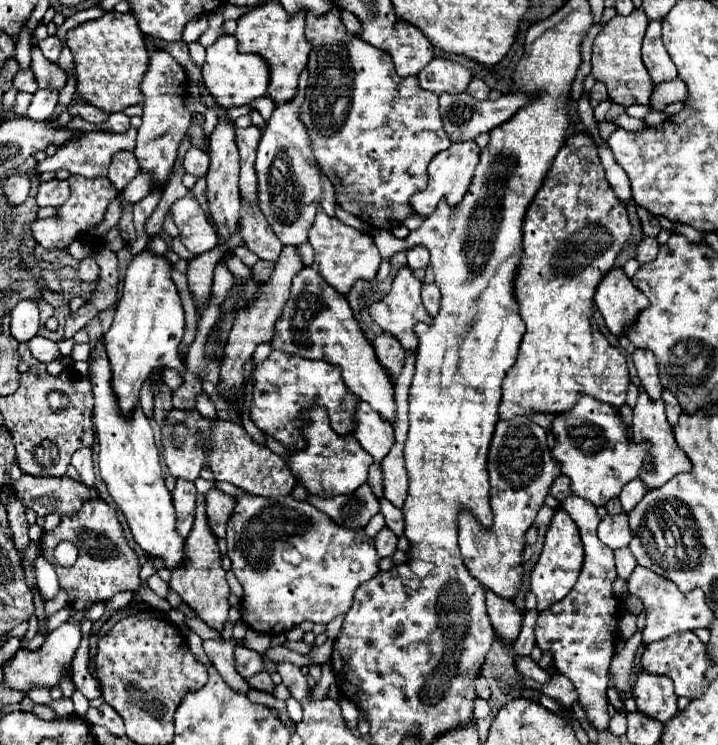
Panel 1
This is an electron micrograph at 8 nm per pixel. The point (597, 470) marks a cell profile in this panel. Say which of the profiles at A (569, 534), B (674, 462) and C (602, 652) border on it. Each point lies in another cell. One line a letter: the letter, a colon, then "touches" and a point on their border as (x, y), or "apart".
A: apart
B: touches (645, 454)
C: touches (585, 499)

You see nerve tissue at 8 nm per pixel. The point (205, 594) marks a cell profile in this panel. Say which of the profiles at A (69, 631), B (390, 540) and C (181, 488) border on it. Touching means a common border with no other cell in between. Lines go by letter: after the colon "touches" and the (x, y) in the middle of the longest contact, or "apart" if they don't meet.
A: apart
B: apart
C: touches (194, 516)

